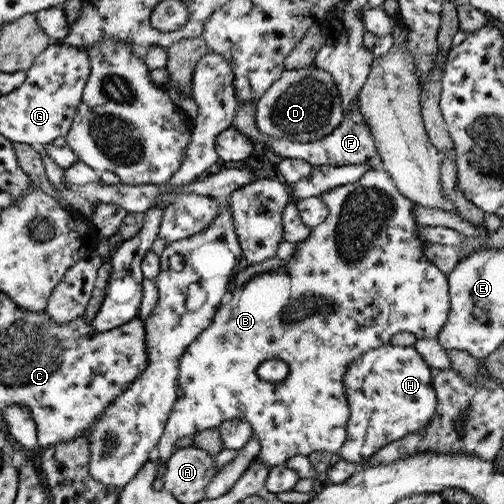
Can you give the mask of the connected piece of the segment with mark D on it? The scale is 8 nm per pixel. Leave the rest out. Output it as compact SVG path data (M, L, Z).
M309 65L301 69L283 69L265 93L255 102L255 126L264 136L287 138L307 143L327 136L343 119L339 91L325 69Z

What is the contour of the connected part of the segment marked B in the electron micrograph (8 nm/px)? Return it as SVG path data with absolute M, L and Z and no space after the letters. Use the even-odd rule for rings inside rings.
M379 169L366 170L359 180L351 184L344 184L333 187L327 191L319 193L319 197L327 207L327 216L316 227L309 230L309 235L301 242L295 242L295 256L284 261L281 268L269 270L262 275L255 275L241 287L235 288L221 302L215 310L215 314L209 326L197 334L195 340L185 347L185 351L179 358L177 375L177 384L182 394L175 399L171 407L171 412L165 421L165 426L154 451L154 455L162 464L170 456L173 444L178 438L187 435L193 435L207 428L216 428L223 421L237 419L249 424L253 433L257 435L257 442L260 449L257 457L257 463L260 463L265 469L271 469L277 466L284 466L285 462L293 456L305 456L313 452L327 451L332 454L338 454L341 444L345 442L345 430L347 418L349 418L349 405L347 397L343 393L343 374L345 368L361 354L365 354L369 348L379 348L383 344L388 344L390 338L397 332L410 332L415 338L436 338L439 329L445 325L447 315L449 315L449 294L446 275L443 274L433 263L429 263L421 252L421 240L419 240L418 224L413 218L413 200L407 200L397 192L391 177ZM272 358L282 360L288 366L288 372L282 382L271 384L269 381L263 381L255 375L255 369L265 360Z

